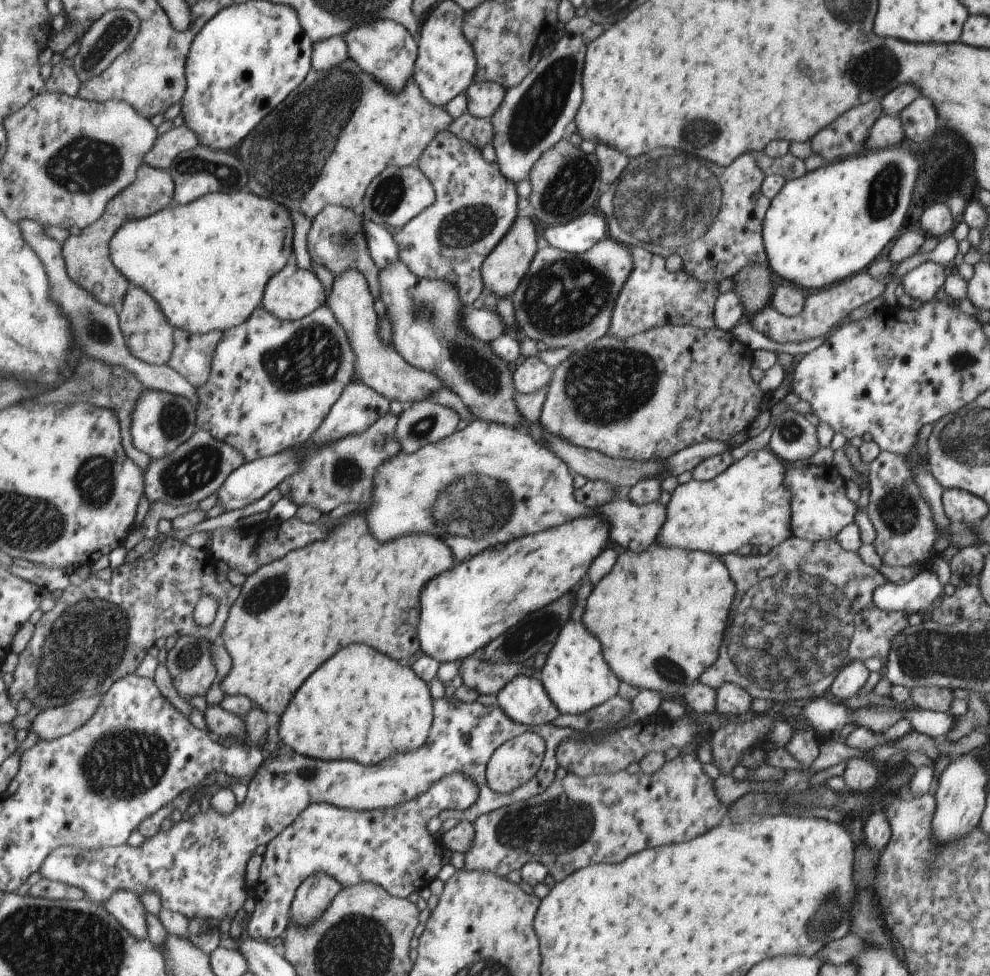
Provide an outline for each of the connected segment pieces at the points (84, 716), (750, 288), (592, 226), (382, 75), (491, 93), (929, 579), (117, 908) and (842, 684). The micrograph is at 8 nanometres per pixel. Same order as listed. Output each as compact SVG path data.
M103 696L84 697L43 710L28 731L36 732L40 740L52 740L70 734L93 717Z
M750 265L734 276L736 291L741 296L746 312L757 313L770 304L774 288L772 271L767 266Z
M598 210L564 224L550 225L544 238L550 245L577 255L592 248L596 242L608 236L607 220Z
M378 19L374 24L359 24L347 30L342 36L347 44L349 57L356 61L366 74L371 74L389 91L399 93L408 79L412 79L417 57L417 42L402 24Z
M492 81L472 82L467 88L467 111L475 117L489 119L498 110L506 89Z
M921 569L906 584L884 583L876 587L873 601L878 608L885 611L924 613L942 594L943 587L935 572Z
M114 892L102 906L138 940L147 938L146 910L134 893Z
M860 659L850 661L850 664L847 664L846 668L841 668L841 671L838 671L834 680L831 681L828 689L829 697L834 697L837 700L848 700L866 684L868 674L869 670L863 661Z

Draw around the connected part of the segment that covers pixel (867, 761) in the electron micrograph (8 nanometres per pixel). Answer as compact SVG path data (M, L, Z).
M870 756L850 758L846 761L843 778L848 790L865 793L876 786L878 770Z

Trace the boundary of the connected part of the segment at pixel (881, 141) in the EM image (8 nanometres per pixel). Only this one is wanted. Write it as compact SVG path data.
M882 114L870 127L869 138L865 140L865 146L868 150L885 149L905 141L904 136L900 119Z

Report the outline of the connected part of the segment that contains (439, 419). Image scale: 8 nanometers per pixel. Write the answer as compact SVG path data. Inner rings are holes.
M420 401L404 407L398 416L395 437L403 453L415 453L427 444L434 444L456 432L460 417L454 410L446 408L434 401Z

